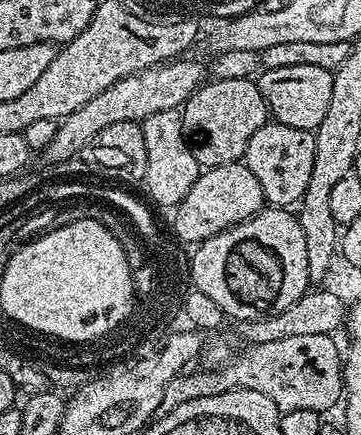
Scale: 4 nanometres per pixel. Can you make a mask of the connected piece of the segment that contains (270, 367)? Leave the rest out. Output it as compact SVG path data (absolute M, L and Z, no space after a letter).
M330 334L287 336L286 339L270 343L250 345L247 351L222 363L219 367L209 368L207 372L190 372L173 378L158 408L154 419L167 416L188 400L202 399L204 396L222 395L233 390L253 390L268 396L282 413L295 410L313 410L326 413L336 403L340 403L344 391L343 358L337 348L335 338Z

